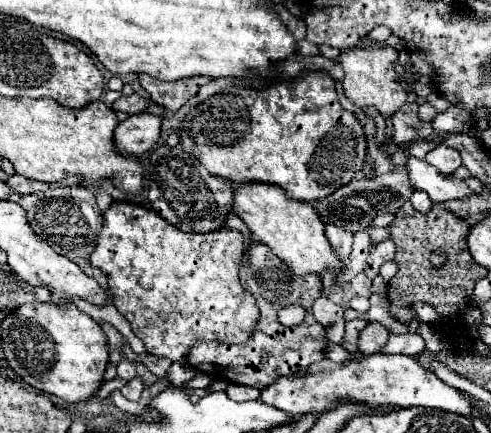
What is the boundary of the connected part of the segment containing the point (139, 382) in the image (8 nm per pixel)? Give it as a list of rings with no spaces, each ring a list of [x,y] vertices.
[[[135,376],[135,378],[131,378],[131,380],[121,388],[121,394],[123,394],[127,400],[139,402],[143,386],[145,386],[145,384],[143,384],[143,378],[141,378],[141,376]]]

